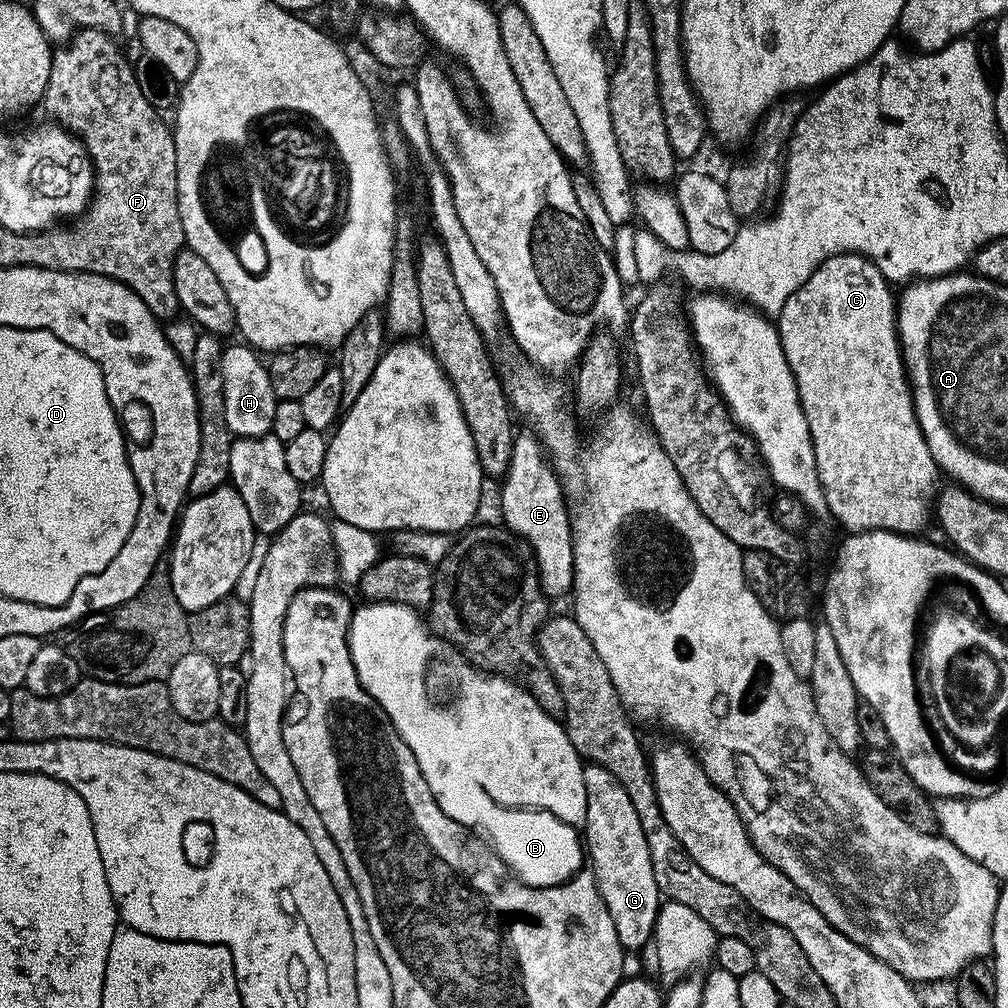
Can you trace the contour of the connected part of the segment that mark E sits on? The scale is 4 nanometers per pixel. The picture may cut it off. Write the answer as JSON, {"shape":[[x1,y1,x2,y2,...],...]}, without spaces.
{"shape":[[517,435,513,439,510,466,502,478,502,484,500,508,504,511,503,523,530,549,544,595,549,598,564,596,567,592,569,595,576,582,570,510,566,505,562,481,552,467,544,445,535,435]]}

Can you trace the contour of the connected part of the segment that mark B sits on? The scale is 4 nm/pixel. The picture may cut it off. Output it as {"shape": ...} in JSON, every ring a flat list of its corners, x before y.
{"shape":[[492,804,491,814,492,824,484,824,480,832,520,883,530,888,556,888,583,871,586,852,581,835,556,815,536,809,496,807,496,804]]}

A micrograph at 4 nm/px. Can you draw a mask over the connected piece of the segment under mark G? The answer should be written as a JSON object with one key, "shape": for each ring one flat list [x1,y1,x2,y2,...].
{"shape":[[589,763,584,777,588,791,586,852,590,857,590,871,596,878,602,902,606,902,606,910,610,910,610,918,614,918,625,953,640,954,647,944,649,947,653,943,662,907,644,823,630,794,626,794,622,782,610,770]]}

